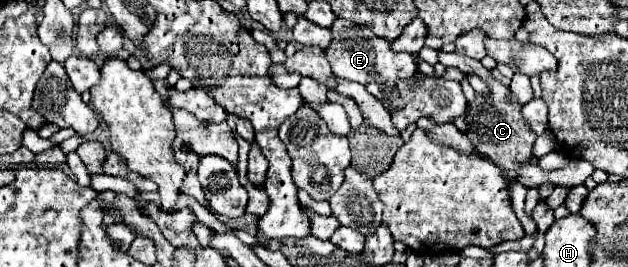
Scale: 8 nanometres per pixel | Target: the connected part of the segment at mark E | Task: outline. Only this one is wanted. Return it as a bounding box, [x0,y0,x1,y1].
[325,21,415,113]

